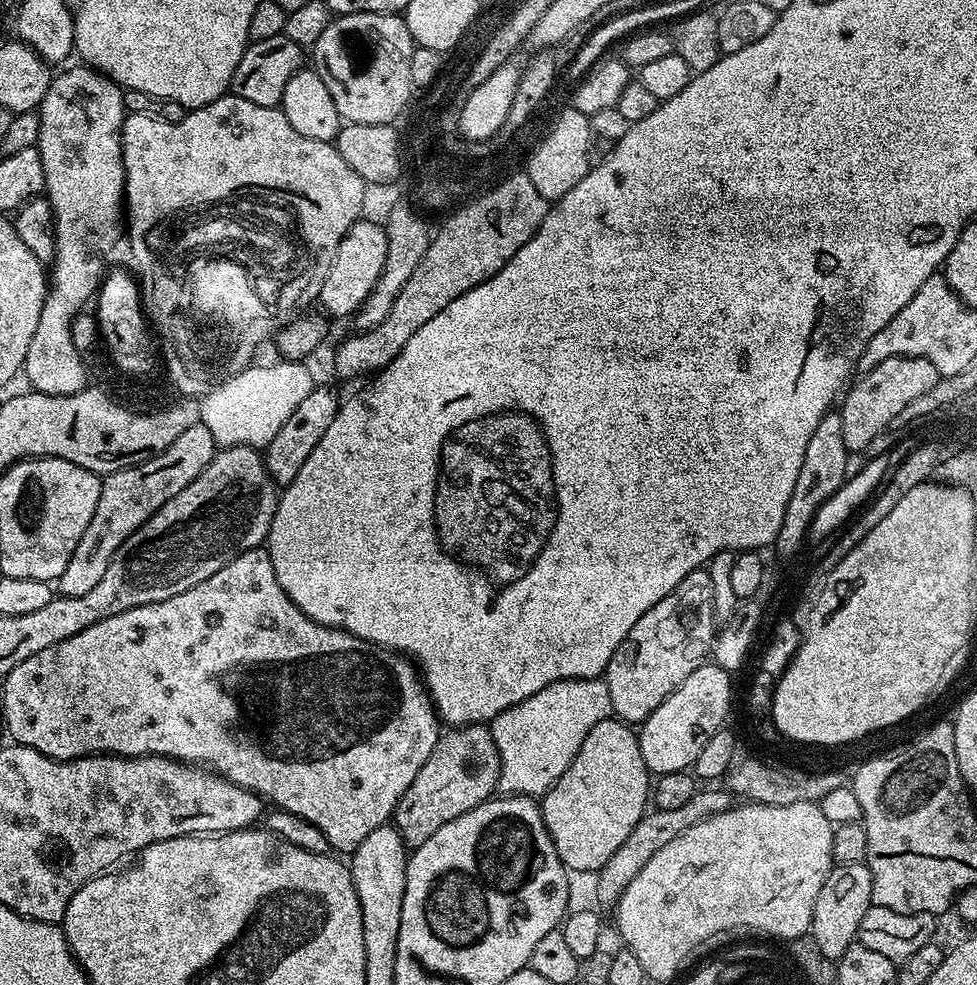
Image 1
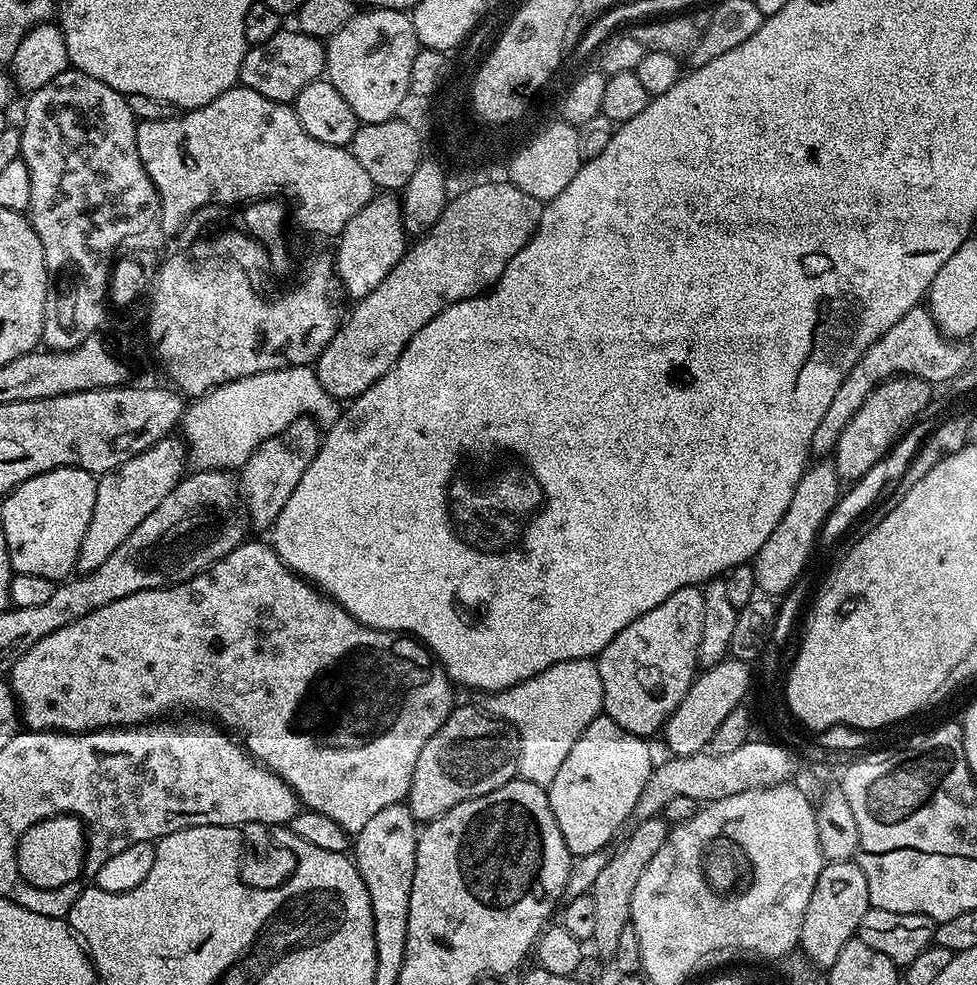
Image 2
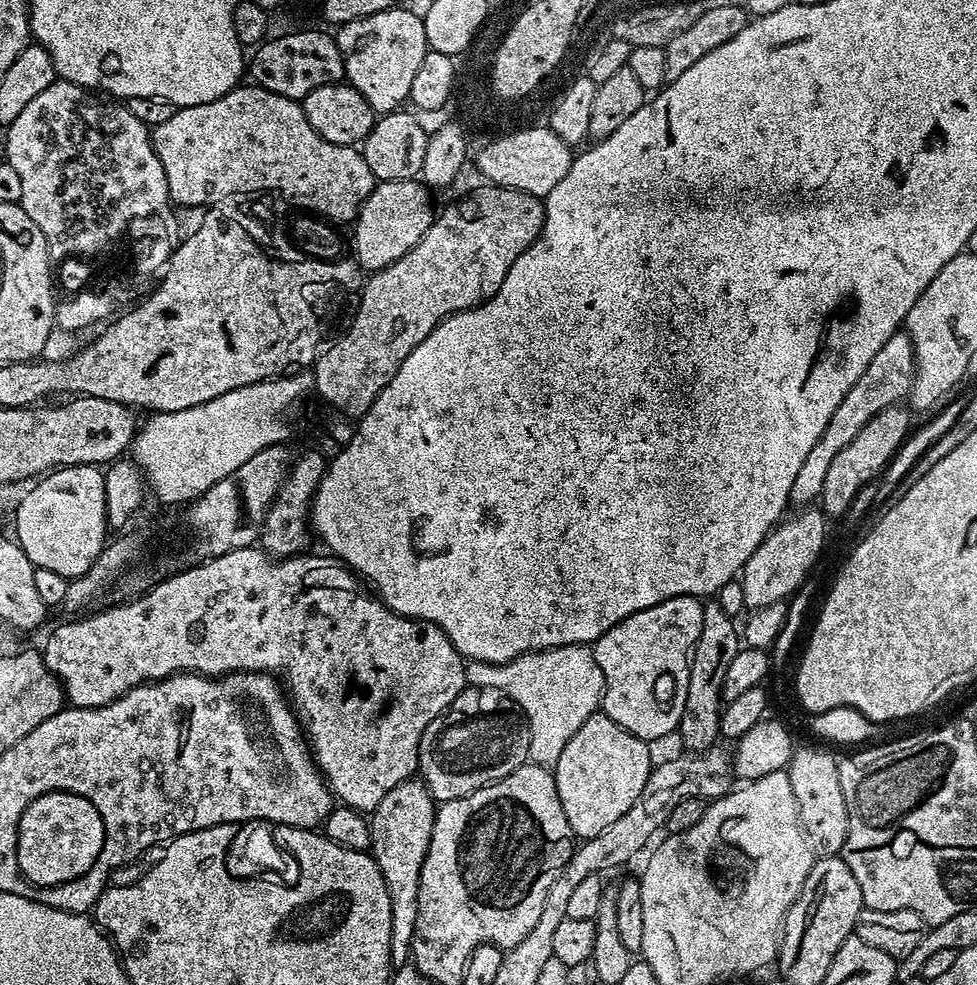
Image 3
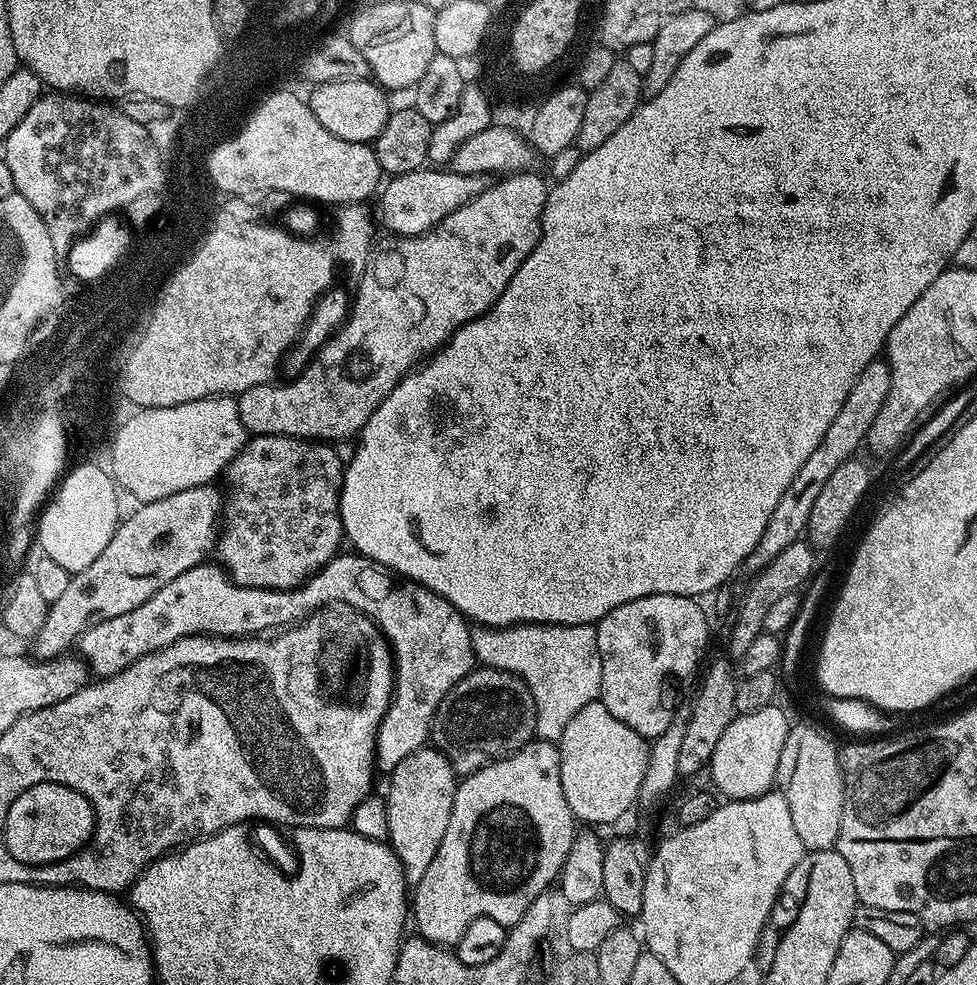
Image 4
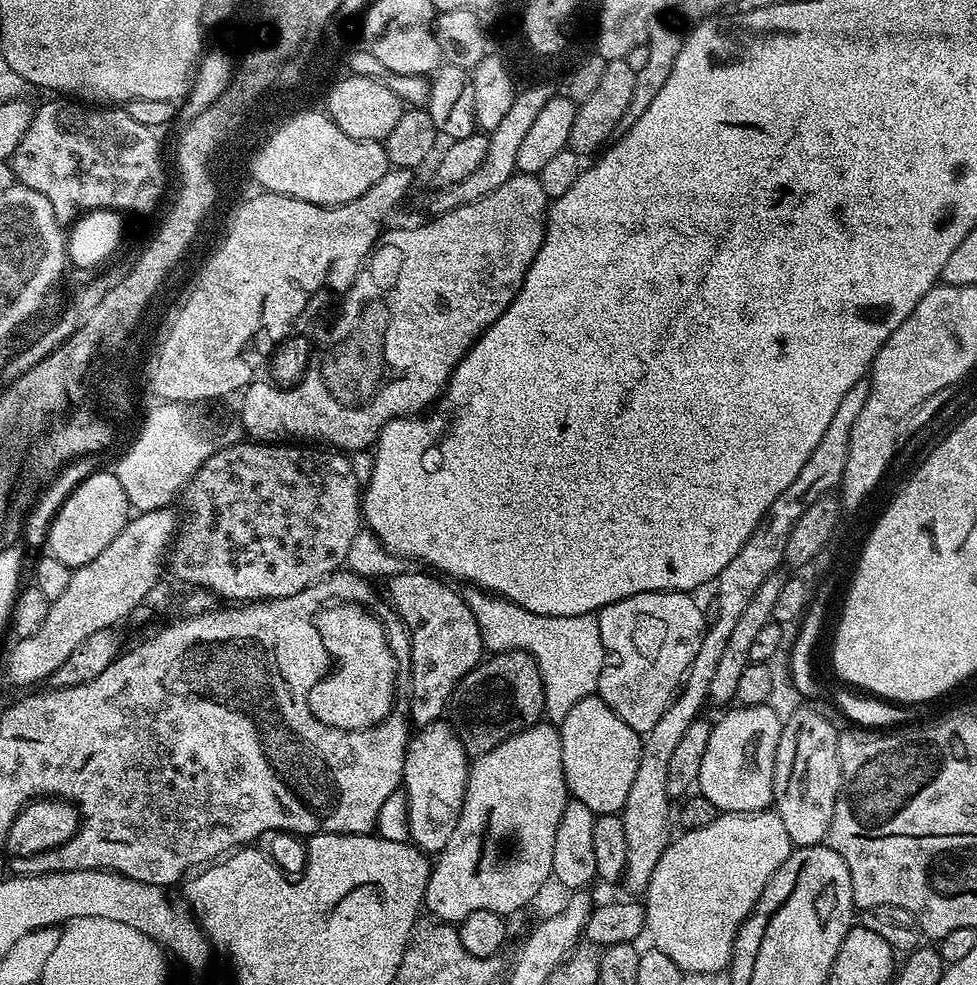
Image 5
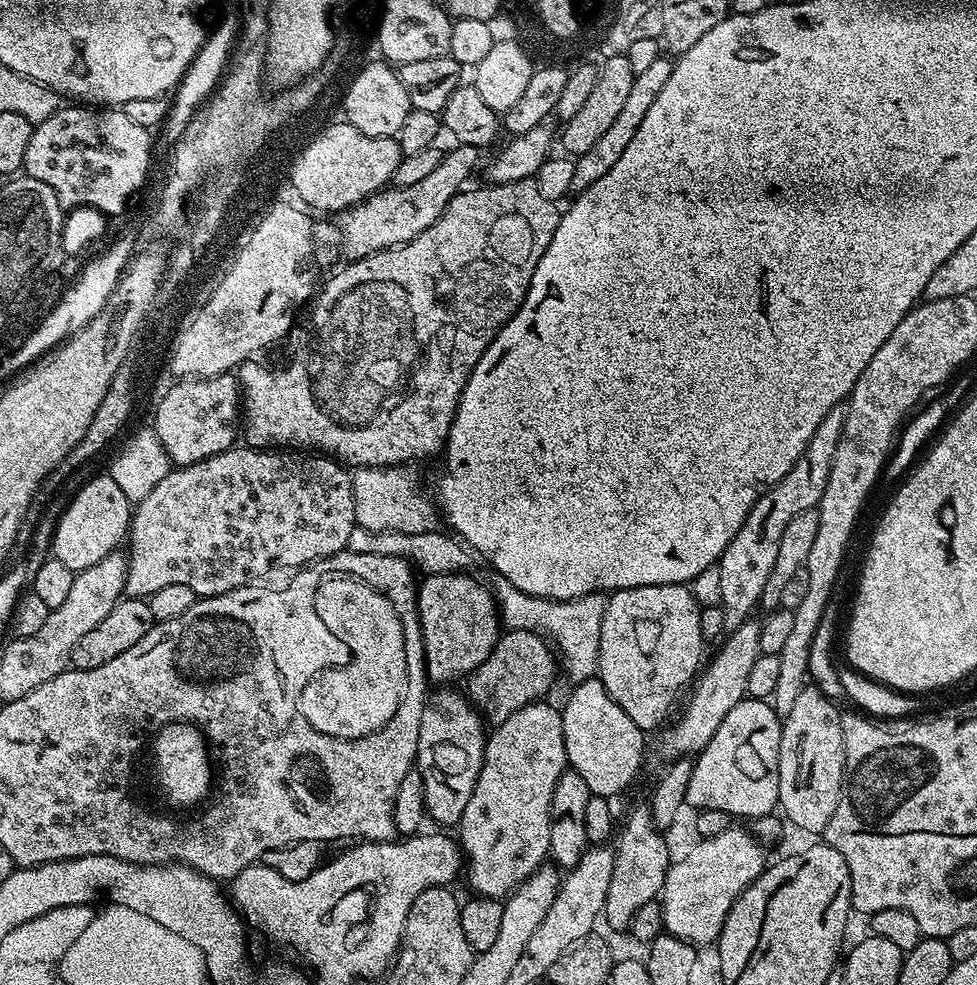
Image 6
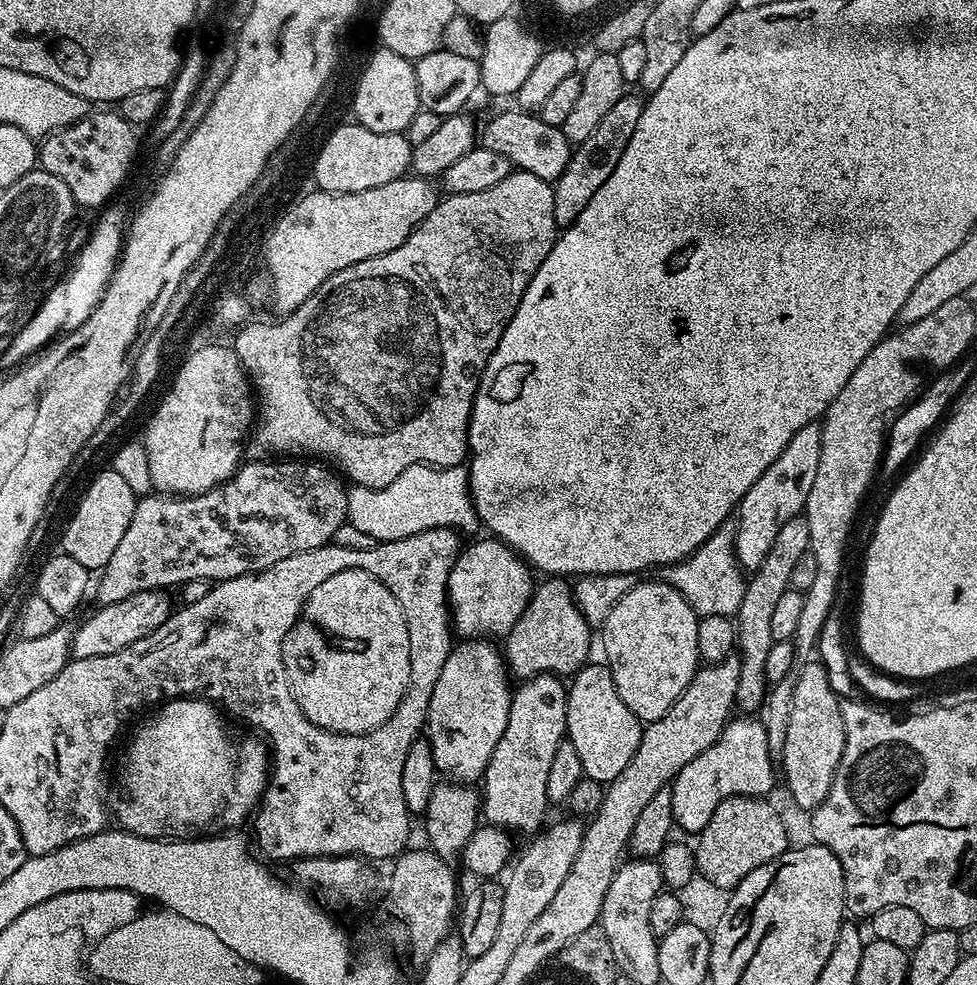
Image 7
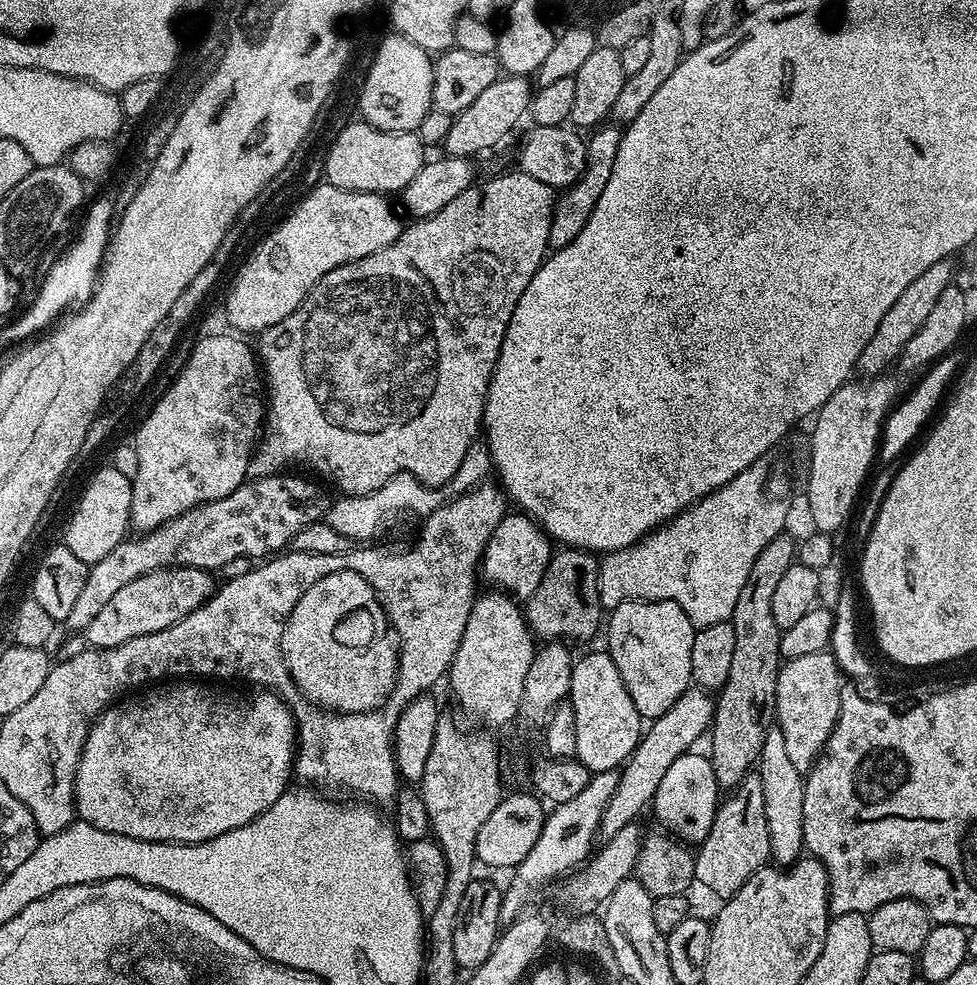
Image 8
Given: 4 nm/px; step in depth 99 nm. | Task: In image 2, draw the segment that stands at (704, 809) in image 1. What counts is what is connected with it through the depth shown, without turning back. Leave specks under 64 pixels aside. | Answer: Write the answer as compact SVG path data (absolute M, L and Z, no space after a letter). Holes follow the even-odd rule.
M651 816L649 820L639 821L635 826L637 828L625 838L624 845L616 853L613 851L609 855L606 866L602 866L590 893L596 911L594 934L590 944L604 958L610 958L614 950L618 950L622 930L630 927L634 886L638 886L638 878L642 878L646 866L650 866L650 858L654 858L654 854L662 850L662 842L666 842L670 831L668 821L660 816Z

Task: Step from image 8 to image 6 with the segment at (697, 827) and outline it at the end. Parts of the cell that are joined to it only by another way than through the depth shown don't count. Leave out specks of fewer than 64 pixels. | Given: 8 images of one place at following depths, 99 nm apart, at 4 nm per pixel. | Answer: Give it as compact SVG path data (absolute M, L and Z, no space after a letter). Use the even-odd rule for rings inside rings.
M744 697L738 705L726 714L725 721L710 742L695 757L687 787L685 805L695 810L717 809L731 817L742 816L753 820L771 815L779 805L778 758L780 757L781 730L783 723L775 708L765 700Z

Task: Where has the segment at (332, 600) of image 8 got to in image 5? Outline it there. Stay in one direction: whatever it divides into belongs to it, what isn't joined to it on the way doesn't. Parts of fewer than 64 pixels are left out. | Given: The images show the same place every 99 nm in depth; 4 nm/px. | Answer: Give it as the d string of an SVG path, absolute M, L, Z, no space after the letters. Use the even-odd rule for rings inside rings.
M338 608L324 612L322 622L328 622L326 644L334 652L332 662L335 668L325 676L322 684L315 685L310 696L311 713L324 725L334 726L336 729L366 729L376 725L393 711L396 676L399 677L400 674L397 655L388 646L388 634L380 634L378 626L354 608Z

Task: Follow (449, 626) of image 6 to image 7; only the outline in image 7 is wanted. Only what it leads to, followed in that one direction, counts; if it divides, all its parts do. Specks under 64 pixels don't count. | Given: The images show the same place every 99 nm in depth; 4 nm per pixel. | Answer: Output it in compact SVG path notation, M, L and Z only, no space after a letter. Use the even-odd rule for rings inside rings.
M480 539L460 552L449 572L447 601L451 623L460 638L504 638L530 602L534 572L520 553L501 540Z

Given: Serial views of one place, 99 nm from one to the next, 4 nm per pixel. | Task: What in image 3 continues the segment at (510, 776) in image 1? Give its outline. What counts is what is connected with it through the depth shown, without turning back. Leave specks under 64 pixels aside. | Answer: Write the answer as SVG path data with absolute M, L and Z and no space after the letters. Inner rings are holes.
M567 644L557 648L547 648L541 652L527 652L505 664L483 664L480 660L467 665L468 684L473 688L493 688L506 694L523 712L530 730L529 761L533 764L555 766L566 742L578 734L578 726L586 722L601 707L604 698L604 679L602 666L594 658L591 647L587 644Z

